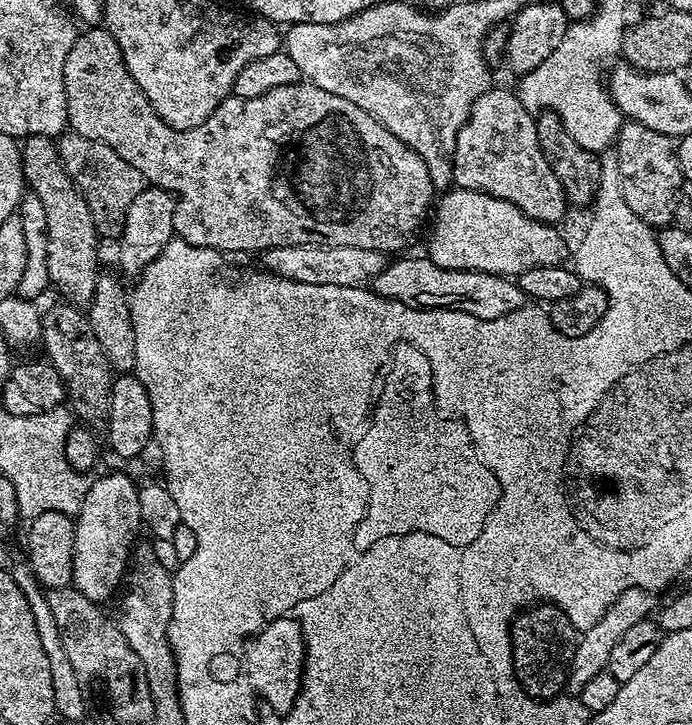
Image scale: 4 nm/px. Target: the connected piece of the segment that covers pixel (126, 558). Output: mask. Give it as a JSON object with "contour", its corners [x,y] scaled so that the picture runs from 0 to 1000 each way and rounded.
{"contour":[[[162,651],[129,666],[118,698],[107,712],[110,730],[103,803],[103,810],[113,812],[124,825],[152,830],[162,821],[169,821],[168,810],[172,806],[175,810],[188,782],[188,768],[198,749],[197,732],[205,728],[199,703],[201,680],[198,663],[191,663],[179,651]]]}

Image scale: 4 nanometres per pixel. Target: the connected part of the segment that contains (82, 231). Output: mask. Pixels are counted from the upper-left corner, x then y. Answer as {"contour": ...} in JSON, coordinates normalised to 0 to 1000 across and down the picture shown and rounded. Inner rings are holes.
{"contour":[[[36,188],[29,199],[29,228],[39,263],[61,279],[66,290],[66,378],[71,393],[88,415],[124,422],[136,411],[139,385],[147,378],[139,349],[139,313],[130,284],[110,261],[87,223],[84,199],[72,188]]]}

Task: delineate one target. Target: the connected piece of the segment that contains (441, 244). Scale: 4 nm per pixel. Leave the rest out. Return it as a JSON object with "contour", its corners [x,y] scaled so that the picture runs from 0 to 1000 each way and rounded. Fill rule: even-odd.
{"contour":[[[655,258],[629,277],[617,357],[650,372],[685,372],[715,381],[750,383],[772,367],[815,364],[809,314],[766,301],[725,273],[701,270],[678,259]],[[636,276],[636,277],[634,277]],[[630,292],[630,299],[629,298]]]}

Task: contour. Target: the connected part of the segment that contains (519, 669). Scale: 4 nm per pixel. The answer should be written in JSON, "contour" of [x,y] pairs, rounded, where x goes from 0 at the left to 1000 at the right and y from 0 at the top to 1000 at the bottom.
{"contour":[[[780,830],[750,844],[740,854],[734,873],[740,881],[740,917],[751,950],[773,966],[802,966],[816,953],[821,921],[827,916],[829,868],[818,847],[801,833]]]}

